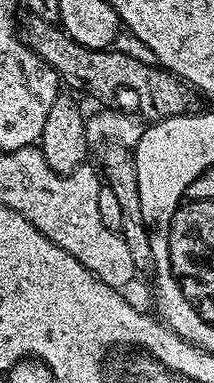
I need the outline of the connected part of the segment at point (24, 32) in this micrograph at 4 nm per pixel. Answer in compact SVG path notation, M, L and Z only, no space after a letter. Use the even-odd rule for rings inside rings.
M32 16L26 17L26 22L23 21L20 23L19 26L19 37L25 45L30 46L38 56L40 56L49 67L54 70L57 75L60 77L62 83L66 87L74 86L77 90L86 90L87 93L90 94L93 98L98 98L99 101L105 102L101 103L104 104L106 107L109 108L116 108L118 111L126 111L126 112L136 112L146 123L152 124L154 122L161 122L164 118L174 118L175 116L179 116L180 114L188 114L190 113L191 107L189 106L193 102L193 97L195 97L194 91L183 81L182 78L177 78L172 74L170 70L163 70L160 66L156 64L150 64L148 66L145 62L140 62L137 58L132 58L129 54L124 54L123 51L117 50L118 48L110 48L107 50L88 50L87 48L83 48L83 44L79 44L75 40L71 40L69 35L65 33L64 30L58 28L52 22L44 22L43 20L39 20L38 18L34 18Z

